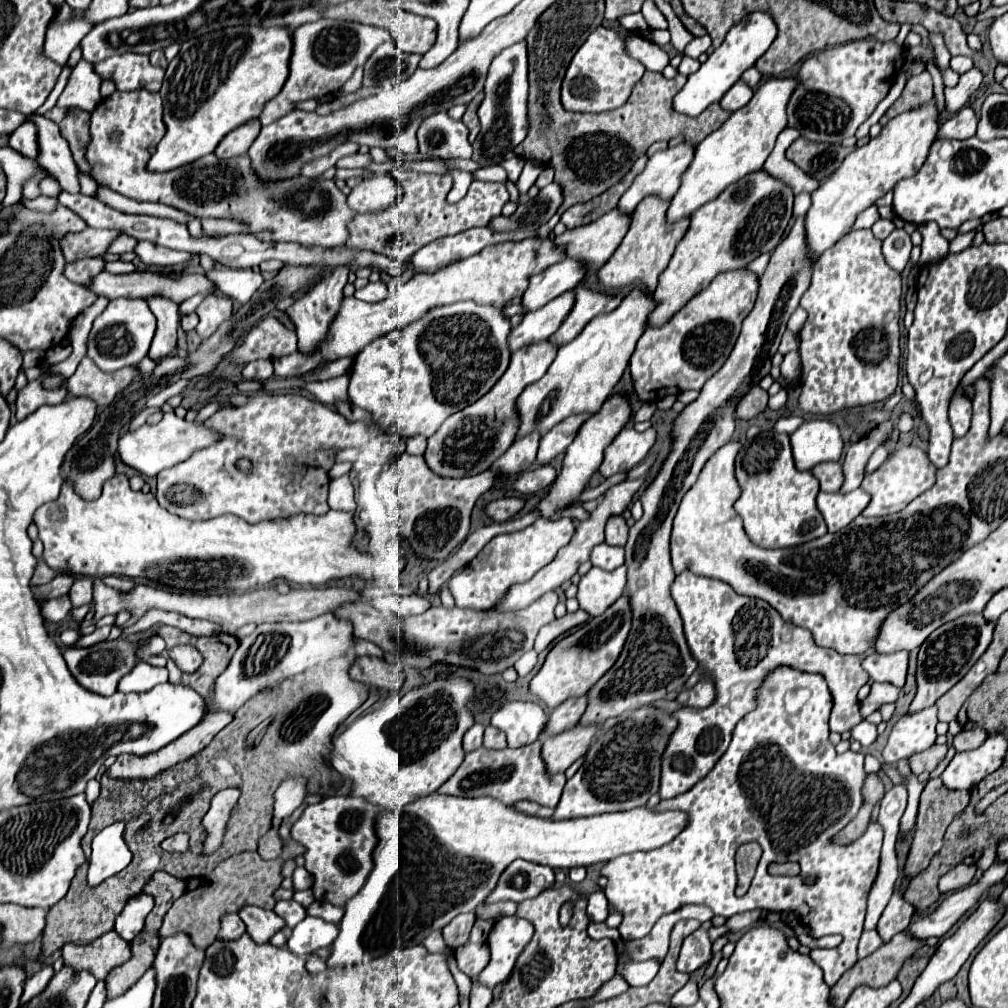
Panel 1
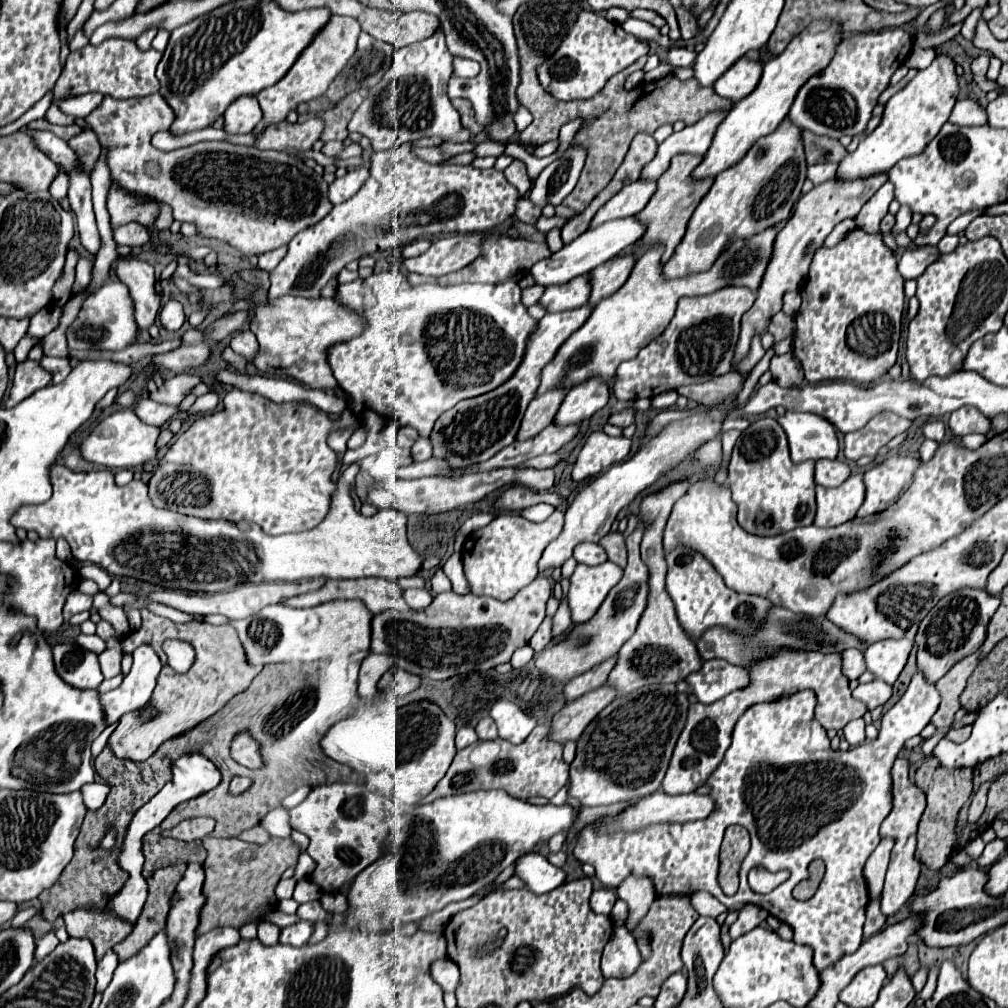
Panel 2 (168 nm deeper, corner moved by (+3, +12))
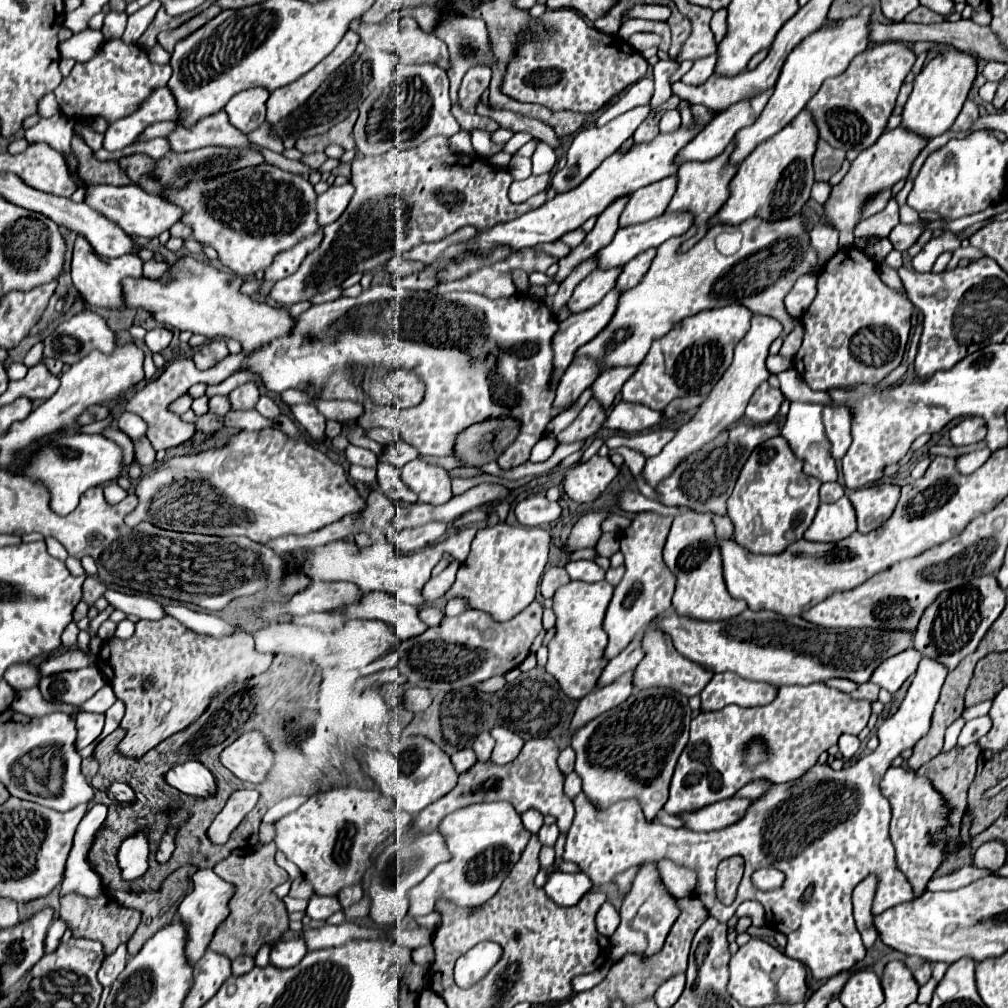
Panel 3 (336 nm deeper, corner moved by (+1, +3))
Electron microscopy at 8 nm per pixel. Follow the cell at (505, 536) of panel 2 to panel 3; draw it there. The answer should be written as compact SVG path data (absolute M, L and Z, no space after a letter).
M497 524L477 532L467 560L459 566L455 584L447 590L453 596L465 596L475 610L489 612L497 622L511 620L537 596L553 538L543 528L525 528Z

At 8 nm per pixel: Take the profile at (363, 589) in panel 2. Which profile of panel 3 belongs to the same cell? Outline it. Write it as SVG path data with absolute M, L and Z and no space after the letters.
M367 592L359 604L351 604L347 608L337 608L337 612L347 618L365 618L365 620L381 620L397 630L397 638L413 638L427 630L427 624L419 620L419 608L411 604L403 604L393 594L387 592Z

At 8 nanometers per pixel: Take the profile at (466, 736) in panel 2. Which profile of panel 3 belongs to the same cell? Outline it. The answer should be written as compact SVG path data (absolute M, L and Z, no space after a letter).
M461 748L461 750L457 750L451 756L451 762L453 762L453 766L455 766L457 772L465 772L465 770L469 770L477 762L477 758L475 758L473 748Z

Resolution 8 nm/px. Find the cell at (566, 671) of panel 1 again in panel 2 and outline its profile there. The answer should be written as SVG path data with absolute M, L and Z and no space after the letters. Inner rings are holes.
M639 523L635 527L635 531L629 537L625 537L629 563L625 567L621 581L609 591L609 595L601 603L599 611L593 615L593 619L583 623L583 625L577 625L565 641L555 643L555 645L547 647L545 651L541 651L539 657L535 659L537 669L545 671L553 679L569 681L569 679L589 671L597 663L613 657L621 649L621 645L635 633L635 627L637 627L637 623L639 623L639 619L641 619L641 615L647 607L647 595L649 595L649 569L639 557L639 543L641 543L643 533L645 533L645 523ZM581 637L589 637L589 643L579 645Z

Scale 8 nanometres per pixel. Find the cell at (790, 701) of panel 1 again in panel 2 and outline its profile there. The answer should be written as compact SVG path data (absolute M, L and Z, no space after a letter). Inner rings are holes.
M917 671L903 693L903 697L881 717L879 737L875 741L865 741L849 751L833 751L829 745L829 737L825 729L813 719L815 699L813 691L799 691L789 699L777 703L759 703L753 705L735 725L731 747L725 753L723 763L709 777L707 785L711 787L711 797L717 803L717 811L709 815L709 819L693 821L693 823L659 823L637 829L633 833L617 831L617 833L601 833L593 825L585 827L575 843L573 855L581 863L589 863L595 867L595 877L603 881L605 887L617 887L625 877L649 877L657 893L671 895L681 893L689 895L695 891L707 891L715 899L719 899L725 907L733 907L737 903L753 903L763 907L769 915L787 923L793 929L793 941L799 945L809 945L815 951L813 965L817 971L835 963L841 955L855 953L863 941L863 923L865 923L865 907L867 907L867 885L861 875L865 861L879 845L881 835L879 827L883 819L891 811L891 783L889 771L897 753L909 737L915 737L923 731L923 727L931 721L931 715L939 707L939 691L935 683L929 683L921 671ZM729 825L741 825L751 835L749 855L741 863L741 883L739 891L733 897L727 897L717 883L719 869L719 847L723 841L723 833ZM823 859L825 861L825 877L811 901L795 901L791 891L793 887L807 879L809 861ZM763 865L769 871L787 869L791 877L773 889L767 895L755 893L747 885L749 869Z

